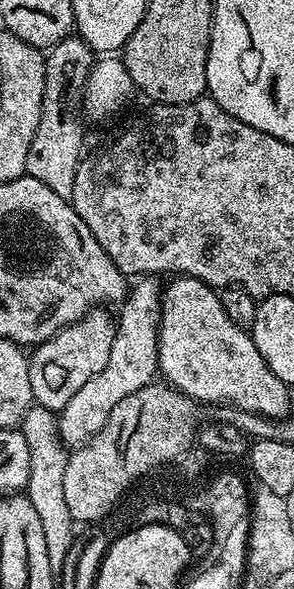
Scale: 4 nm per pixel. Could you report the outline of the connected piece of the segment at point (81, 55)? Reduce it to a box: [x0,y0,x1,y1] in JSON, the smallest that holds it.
[26,37,96,199]

